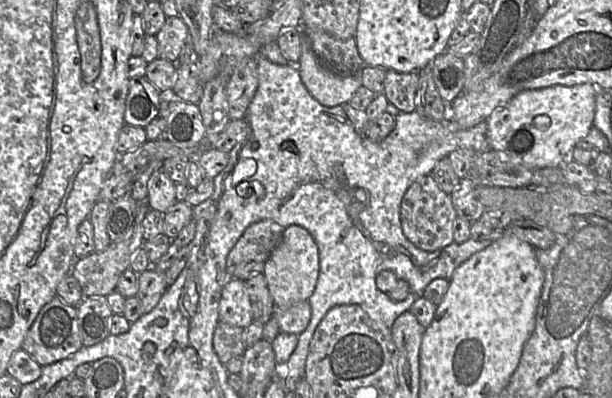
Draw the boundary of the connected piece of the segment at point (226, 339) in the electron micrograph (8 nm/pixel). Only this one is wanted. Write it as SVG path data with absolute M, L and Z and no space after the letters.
M219 321L213 335L213 348L223 365L235 357L242 357L246 350L243 329Z

